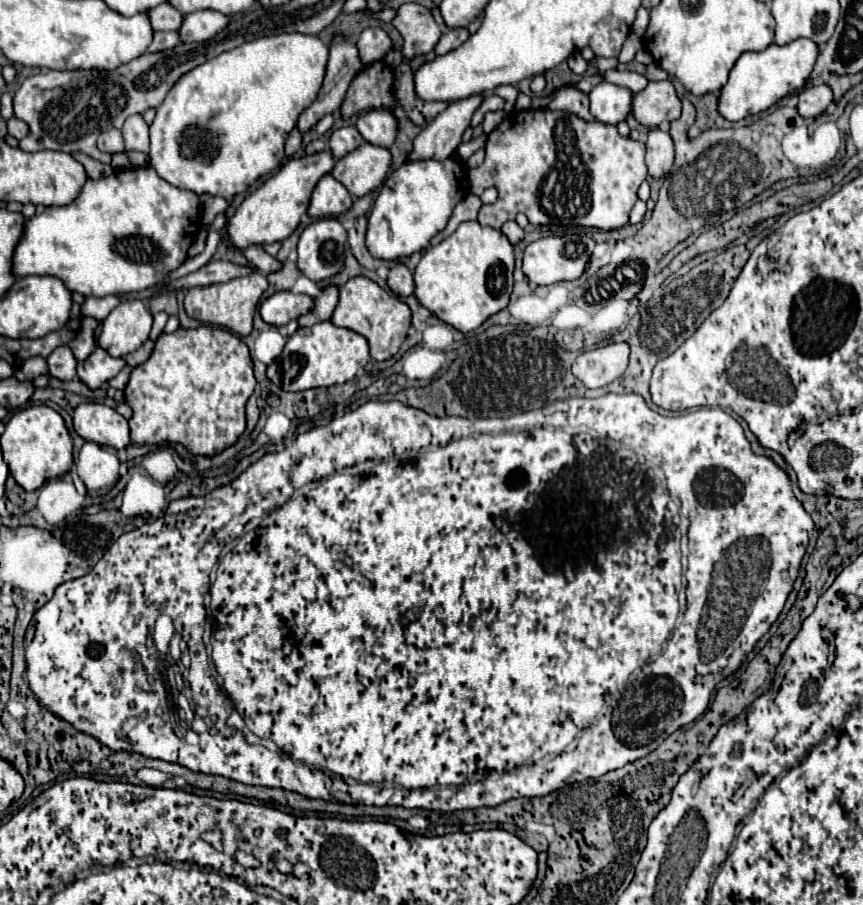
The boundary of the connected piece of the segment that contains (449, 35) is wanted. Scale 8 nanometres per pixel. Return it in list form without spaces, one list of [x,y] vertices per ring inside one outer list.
[[[447,29],[447,31],[441,35],[441,39],[439,39],[437,47],[435,47],[435,53],[437,53],[437,55],[443,55],[443,53],[459,47],[467,37],[469,37],[469,31],[467,31],[467,29]]]

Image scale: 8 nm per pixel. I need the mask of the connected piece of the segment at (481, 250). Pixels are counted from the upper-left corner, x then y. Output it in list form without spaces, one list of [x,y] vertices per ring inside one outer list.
[[[465,221],[455,229],[455,233],[451,233],[439,245],[429,247],[423,253],[419,265],[415,267],[415,295],[419,303],[427,307],[433,315],[437,315],[441,321],[467,333],[477,329],[489,315],[507,307],[509,295],[513,291],[513,267],[513,245],[499,229],[483,227],[479,221]]]

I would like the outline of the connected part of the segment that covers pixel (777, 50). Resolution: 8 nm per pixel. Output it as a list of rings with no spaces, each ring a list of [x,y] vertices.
[[[795,39],[787,45],[771,43],[765,51],[747,51],[733,65],[727,83],[719,93],[717,111],[727,121],[741,121],[747,115],[757,115],[767,111],[771,105],[781,101],[791,91],[805,85],[813,71],[819,49],[811,39]]]

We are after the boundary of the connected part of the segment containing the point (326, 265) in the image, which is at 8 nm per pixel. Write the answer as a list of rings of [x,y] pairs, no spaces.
[[[325,217],[307,225],[297,245],[299,271],[311,281],[321,281],[339,273],[343,267],[345,241],[347,231],[335,217]]]

